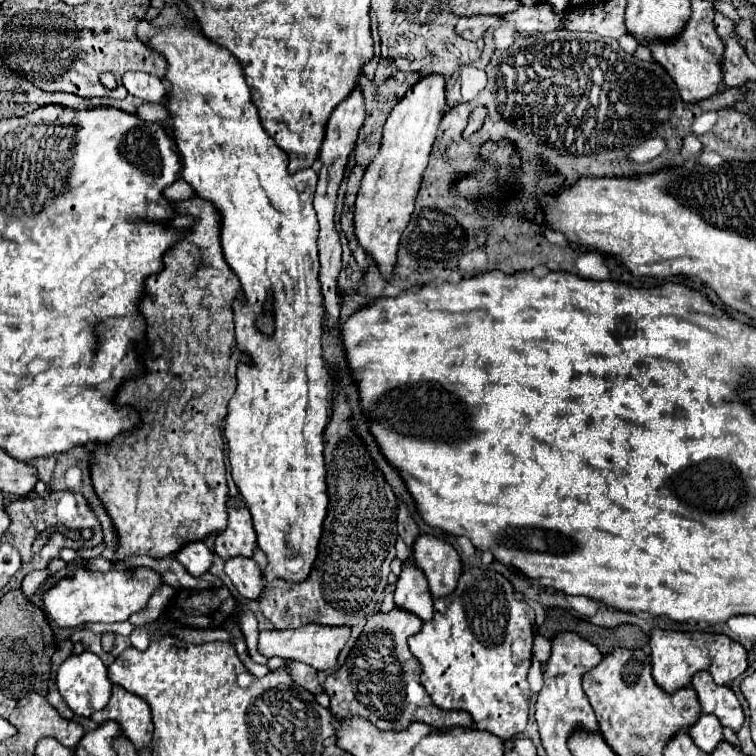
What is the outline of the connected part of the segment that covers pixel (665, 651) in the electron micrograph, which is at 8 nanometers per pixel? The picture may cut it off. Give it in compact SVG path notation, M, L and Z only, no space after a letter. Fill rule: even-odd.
M652 628L650 632L650 660L652 676L656 684L666 692L676 692L678 688L688 686L698 670L708 670L716 684L730 684L748 668L744 646L724 634L672 632L660 628Z

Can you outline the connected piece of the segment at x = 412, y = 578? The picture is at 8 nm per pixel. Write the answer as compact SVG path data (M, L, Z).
M412 562L402 566L402 574L396 582L394 602L404 610L414 612L422 620L432 618L432 594L428 590L428 580L424 578L424 572Z

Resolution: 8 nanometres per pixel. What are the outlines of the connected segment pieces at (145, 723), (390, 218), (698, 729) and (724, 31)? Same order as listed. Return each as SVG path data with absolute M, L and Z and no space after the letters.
M122 686L112 688L110 702L104 710L98 710L90 716L96 724L102 724L104 720L116 720L124 732L132 740L132 744L142 750L144 746L150 746L152 740L152 714L148 702L144 698L126 692Z
M440 74L424 76L414 84L404 98L394 106L382 136L382 150L368 164L362 186L356 198L354 234L364 252L374 260L384 280L390 280L396 268L396 246L414 210L414 198L420 188L422 172L428 166L428 156L438 134L438 126L446 108L446 80Z
M700 714L700 718L690 726L688 734L694 740L694 744L706 754L710 754L716 748L716 744L724 738L720 720L714 714Z
M714 12L714 26L716 26L716 32L720 34L720 38L722 40L726 40L728 36L730 36L730 32L732 32L732 28L734 28L734 24L732 24L732 20L730 18L726 18L722 12Z

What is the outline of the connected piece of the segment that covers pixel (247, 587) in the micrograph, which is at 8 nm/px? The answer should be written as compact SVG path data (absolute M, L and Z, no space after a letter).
M236 556L224 561L224 572L234 582L238 592L246 598L260 598L262 596L262 572L252 558Z

